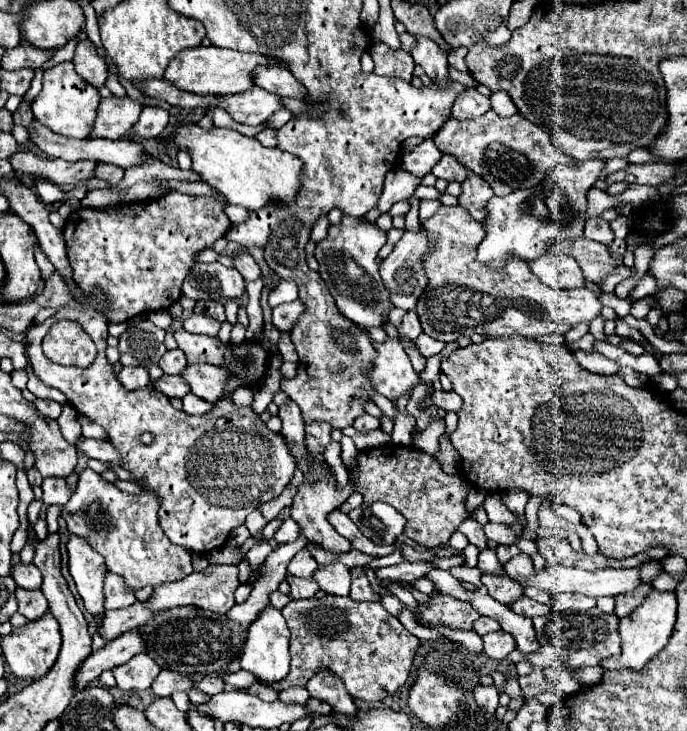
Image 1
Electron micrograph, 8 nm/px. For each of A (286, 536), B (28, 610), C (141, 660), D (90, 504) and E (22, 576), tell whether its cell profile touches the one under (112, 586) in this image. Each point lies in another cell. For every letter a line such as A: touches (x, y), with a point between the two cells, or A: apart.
A: apart
B: apart
C: apart
D: touches (123, 578)
E: apart

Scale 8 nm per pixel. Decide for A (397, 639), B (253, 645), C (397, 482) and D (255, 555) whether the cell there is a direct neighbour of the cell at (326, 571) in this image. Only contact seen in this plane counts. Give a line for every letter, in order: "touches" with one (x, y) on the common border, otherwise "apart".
A: touches (338, 594)
B: apart
C: apart
D: apart

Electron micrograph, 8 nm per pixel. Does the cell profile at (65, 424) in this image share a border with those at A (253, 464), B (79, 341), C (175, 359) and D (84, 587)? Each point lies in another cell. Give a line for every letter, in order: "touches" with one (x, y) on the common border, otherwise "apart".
A: touches (73, 406)
B: apart
C: apart
D: apart

